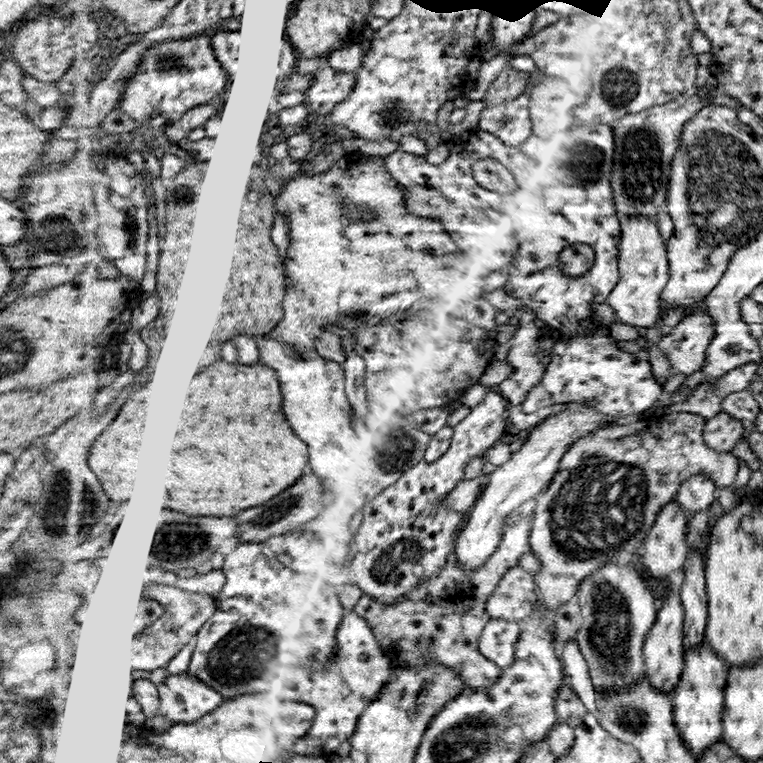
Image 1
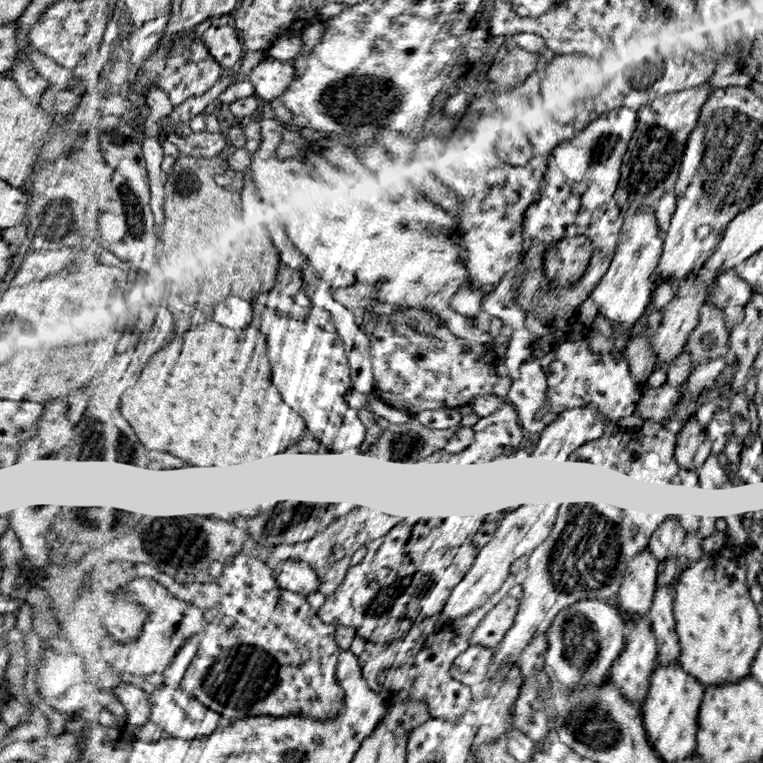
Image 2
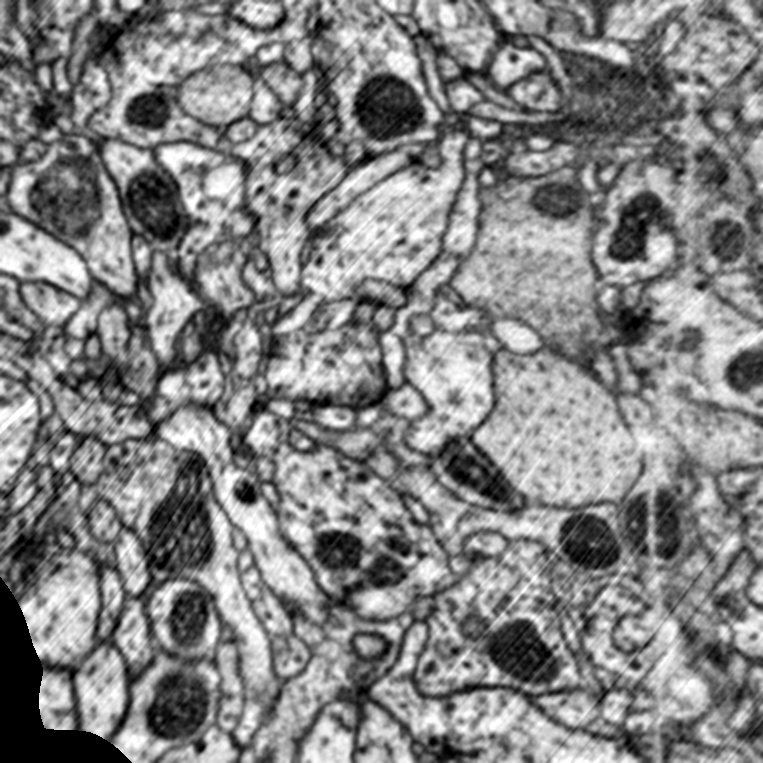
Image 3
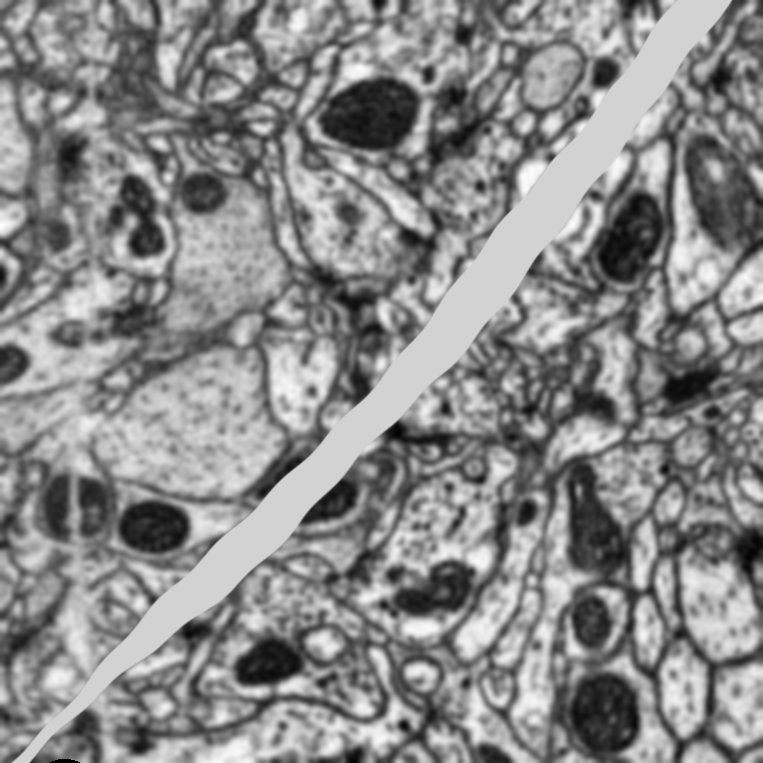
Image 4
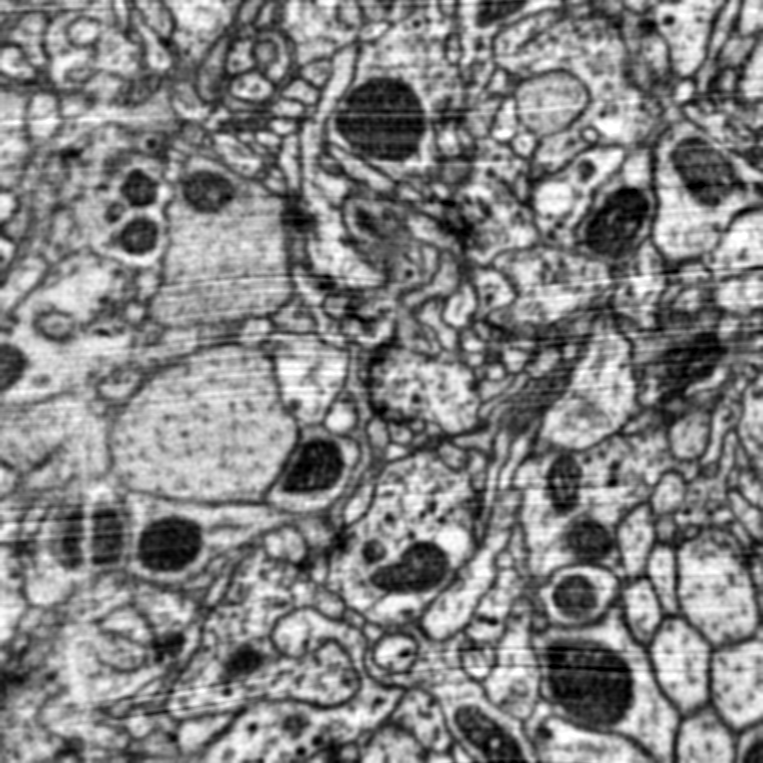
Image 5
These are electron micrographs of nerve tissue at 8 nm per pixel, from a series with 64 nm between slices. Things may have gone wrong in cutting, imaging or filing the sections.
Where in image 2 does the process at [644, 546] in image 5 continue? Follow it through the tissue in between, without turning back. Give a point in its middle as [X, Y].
[636, 597]

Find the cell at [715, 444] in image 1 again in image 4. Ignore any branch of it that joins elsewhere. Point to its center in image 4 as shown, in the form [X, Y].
[692, 446]

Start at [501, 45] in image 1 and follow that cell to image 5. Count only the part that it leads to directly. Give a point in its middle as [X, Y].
[511, 40]

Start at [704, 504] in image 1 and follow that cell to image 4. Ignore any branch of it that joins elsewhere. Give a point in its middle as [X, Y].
[668, 509]

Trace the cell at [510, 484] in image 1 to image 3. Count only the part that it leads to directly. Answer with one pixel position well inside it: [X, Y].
[239, 493]

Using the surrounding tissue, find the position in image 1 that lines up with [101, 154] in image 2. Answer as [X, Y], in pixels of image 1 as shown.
[96, 170]

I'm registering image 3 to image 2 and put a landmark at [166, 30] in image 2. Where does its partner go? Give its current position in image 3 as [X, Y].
[595, 49]

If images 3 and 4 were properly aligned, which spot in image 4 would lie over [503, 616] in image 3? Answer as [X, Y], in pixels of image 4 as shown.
[291, 629]

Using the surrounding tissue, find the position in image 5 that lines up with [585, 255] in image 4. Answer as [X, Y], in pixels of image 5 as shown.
[574, 229]

